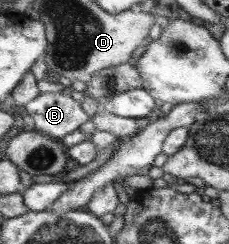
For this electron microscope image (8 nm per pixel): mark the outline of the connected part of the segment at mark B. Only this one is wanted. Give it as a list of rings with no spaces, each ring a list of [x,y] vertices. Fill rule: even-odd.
[[[62,91],[39,93],[23,109],[33,118],[35,132],[57,141],[89,119]]]

